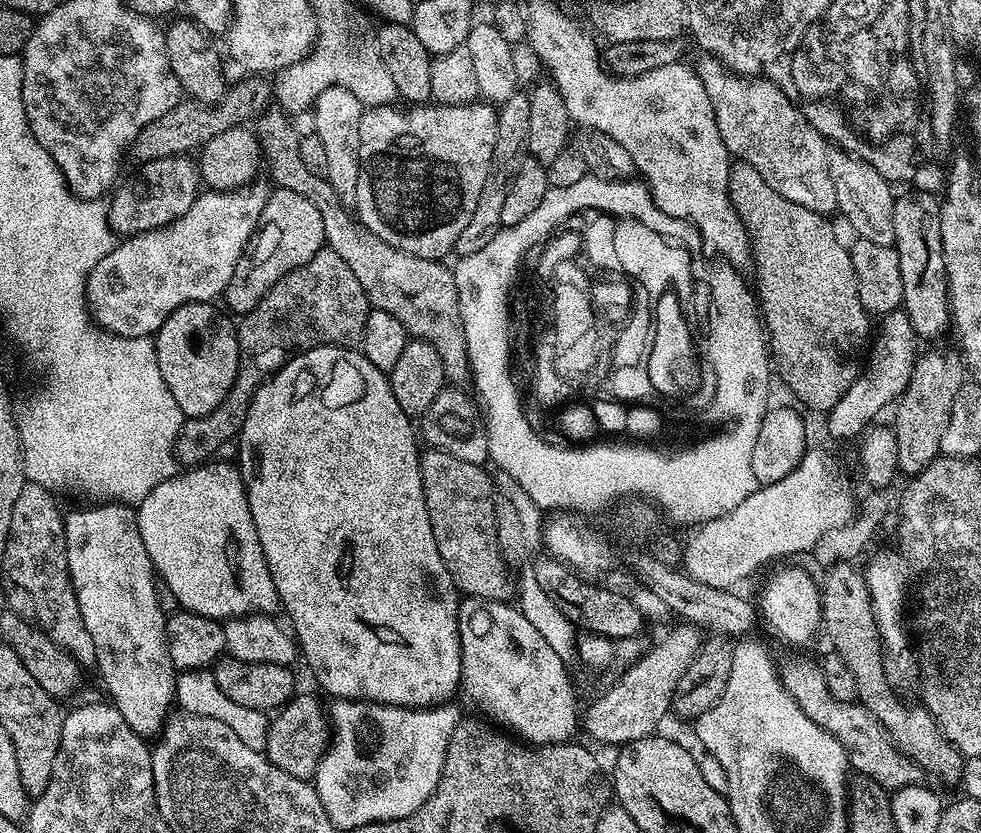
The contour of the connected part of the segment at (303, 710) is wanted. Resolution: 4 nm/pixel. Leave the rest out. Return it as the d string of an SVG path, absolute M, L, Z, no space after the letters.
M297 694L271 717L263 753L271 764L278 766L278 770L286 770L286 774L290 774L294 778L311 781L315 777L318 770L318 762L324 757L324 752L328 749L329 743L330 720L326 715L325 705L323 708L312 696Z

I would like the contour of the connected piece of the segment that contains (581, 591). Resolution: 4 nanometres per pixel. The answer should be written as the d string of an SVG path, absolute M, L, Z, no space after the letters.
M544 554L539 557L533 568L530 568L530 575L542 586L542 591L554 606L566 619L577 629L594 636L604 636L613 642L628 640L631 636L639 634L646 628L646 622L642 614L638 612L638 606L634 606L631 595L620 592L610 592L606 588L594 588L593 583L577 576L567 564L560 560L554 560L551 556Z

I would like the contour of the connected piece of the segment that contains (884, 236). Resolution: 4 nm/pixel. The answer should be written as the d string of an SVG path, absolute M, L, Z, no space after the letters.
M837 148L829 149L827 168L834 185L836 206L839 215L848 219L855 235L866 242L878 242L878 246L893 246L894 234L894 195L893 187L869 163L862 162L849 152Z

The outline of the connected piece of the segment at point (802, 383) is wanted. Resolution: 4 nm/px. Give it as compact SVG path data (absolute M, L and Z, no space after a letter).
M743 162L732 164L730 170L730 178L728 179L728 193L730 194L730 202L734 206L734 210L742 218L742 222L748 231L748 237L752 239L751 255L756 256L756 272L760 277L754 282L754 292L758 297L758 312L762 317L763 327L766 329L767 339L770 341L770 356L774 361L775 367L780 367L780 376L784 379L784 384L809 408L812 412L820 412L827 414L834 406L838 406L838 398L842 398L842 394L846 394L846 390L850 390L853 382L860 377L862 371L862 361L866 356L866 349L870 344L870 328L868 332L868 323L870 317L867 310L862 306L860 295L858 294L858 282L854 274L854 262L852 261L852 253L840 241L838 233L832 229L831 219L828 216L820 216L814 210L806 210L806 206L798 206L798 202L790 202L790 198L782 198L782 194L778 194L778 190L774 190L774 186L770 186L766 182L766 178L762 178L762 174L758 174L758 170L754 170L754 166Z

